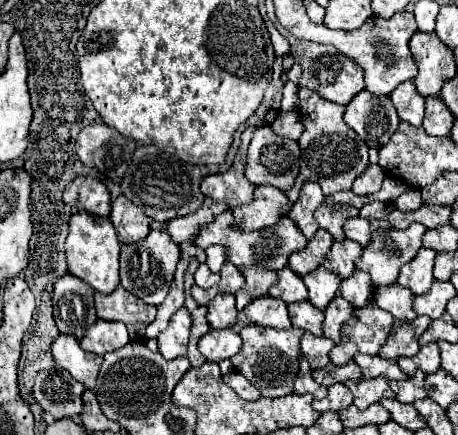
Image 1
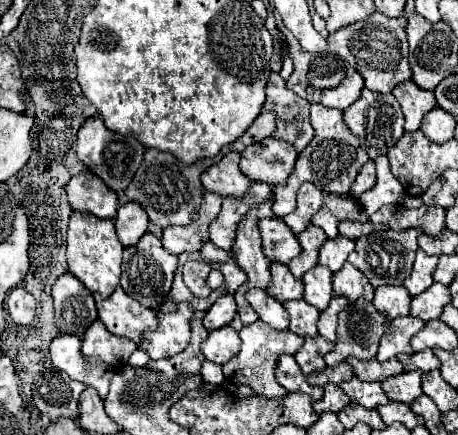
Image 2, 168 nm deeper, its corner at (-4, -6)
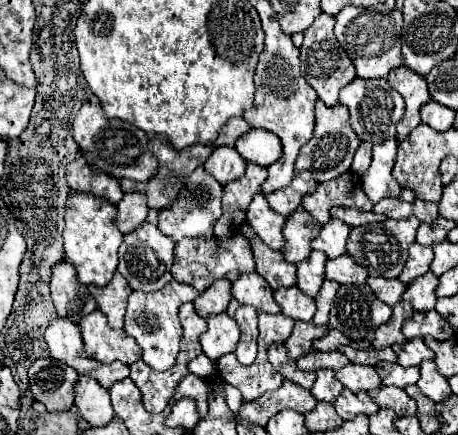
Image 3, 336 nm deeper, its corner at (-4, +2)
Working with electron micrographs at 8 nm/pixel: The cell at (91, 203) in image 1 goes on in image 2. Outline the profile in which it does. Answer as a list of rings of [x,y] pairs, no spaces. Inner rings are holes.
[[[96,174],[74,176],[66,186],[70,206],[78,212],[90,212],[98,218],[116,218],[118,194],[110,190]]]

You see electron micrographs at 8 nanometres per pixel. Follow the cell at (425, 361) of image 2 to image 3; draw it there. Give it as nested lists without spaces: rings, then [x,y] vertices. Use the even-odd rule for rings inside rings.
[[[412,338],[402,346],[392,346],[402,366],[420,366],[422,360],[432,360],[432,350],[426,348],[422,338]]]

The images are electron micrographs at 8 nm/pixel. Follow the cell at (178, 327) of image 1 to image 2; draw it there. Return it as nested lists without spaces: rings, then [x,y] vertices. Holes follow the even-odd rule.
[[[178,304],[176,312],[160,314],[160,328],[150,332],[142,344],[152,360],[170,358],[188,346],[192,314],[194,310],[188,304]]]

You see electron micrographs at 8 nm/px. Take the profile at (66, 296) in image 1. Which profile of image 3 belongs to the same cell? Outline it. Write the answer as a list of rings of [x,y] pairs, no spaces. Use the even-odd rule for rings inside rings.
[[[66,260],[54,264],[50,292],[52,292],[52,302],[58,310],[58,316],[80,322],[84,316],[96,310],[96,302],[88,292],[88,288],[76,280],[74,272],[76,270]]]

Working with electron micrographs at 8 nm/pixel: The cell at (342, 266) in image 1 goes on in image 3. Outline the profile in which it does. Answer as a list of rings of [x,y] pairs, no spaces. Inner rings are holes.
[[[332,218],[328,224],[322,226],[320,234],[312,240],[314,250],[322,250],[328,258],[338,258],[346,252],[346,240],[348,240],[350,228],[342,222]]]

